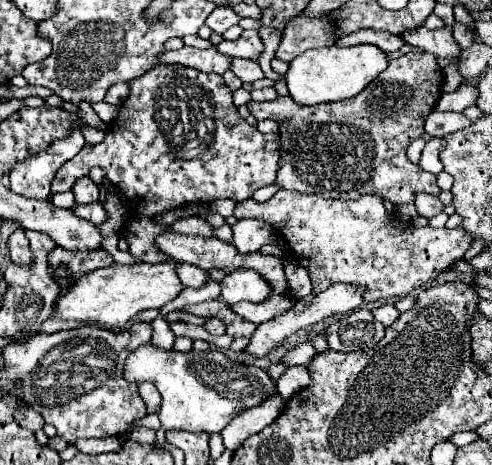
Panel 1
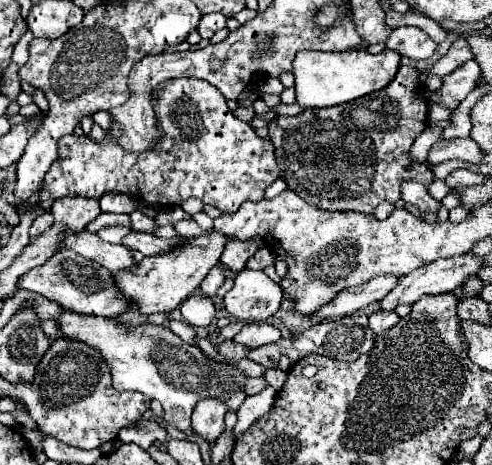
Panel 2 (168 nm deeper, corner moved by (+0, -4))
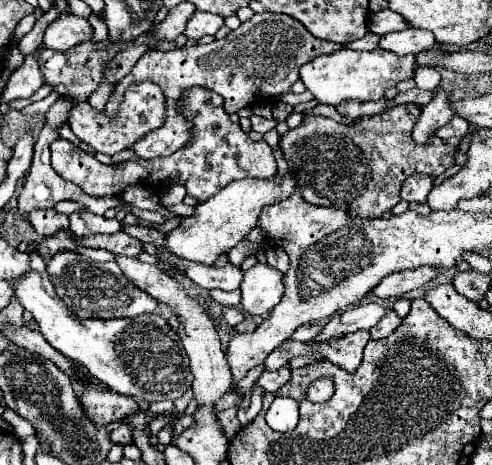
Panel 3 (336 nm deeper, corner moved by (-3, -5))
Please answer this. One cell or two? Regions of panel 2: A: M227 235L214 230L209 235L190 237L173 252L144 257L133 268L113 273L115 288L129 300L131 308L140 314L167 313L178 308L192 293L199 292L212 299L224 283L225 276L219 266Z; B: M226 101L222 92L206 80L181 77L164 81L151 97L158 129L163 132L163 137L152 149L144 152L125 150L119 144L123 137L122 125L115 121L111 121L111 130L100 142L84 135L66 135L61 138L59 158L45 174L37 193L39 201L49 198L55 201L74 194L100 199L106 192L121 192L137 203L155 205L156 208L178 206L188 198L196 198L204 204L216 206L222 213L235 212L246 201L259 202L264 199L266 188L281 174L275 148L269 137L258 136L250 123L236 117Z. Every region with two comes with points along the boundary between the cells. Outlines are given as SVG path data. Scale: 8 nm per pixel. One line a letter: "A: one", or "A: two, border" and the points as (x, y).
A: two, border (218, 265), (214, 265), (207, 272), (198, 285), (198, 291)
B: one

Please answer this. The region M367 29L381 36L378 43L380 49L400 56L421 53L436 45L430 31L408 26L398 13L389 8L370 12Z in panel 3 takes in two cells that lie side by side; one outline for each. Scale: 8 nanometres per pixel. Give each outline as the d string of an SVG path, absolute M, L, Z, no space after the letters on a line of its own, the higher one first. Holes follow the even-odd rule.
M389 8L381 11L370 12L367 17L367 29L375 35L383 36L386 33L402 31L408 28L405 20L398 13L394 13Z
M408 26L402 31L386 33L381 36L378 44L380 49L386 49L396 55L403 56L431 49L433 45L436 45L436 41L430 31Z

